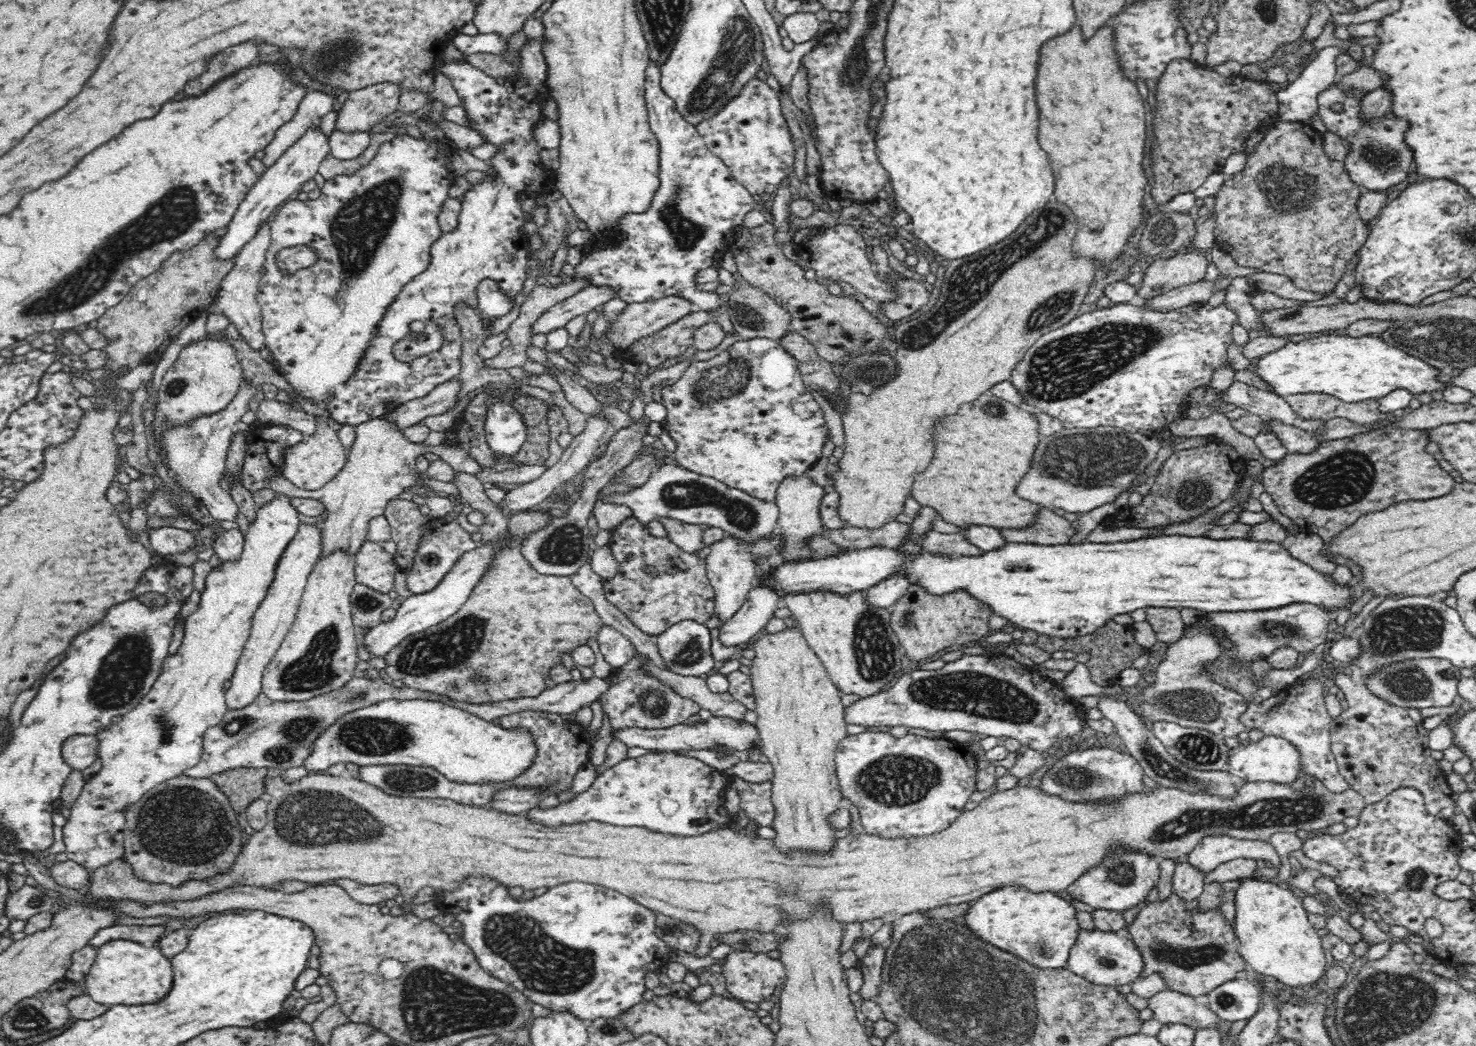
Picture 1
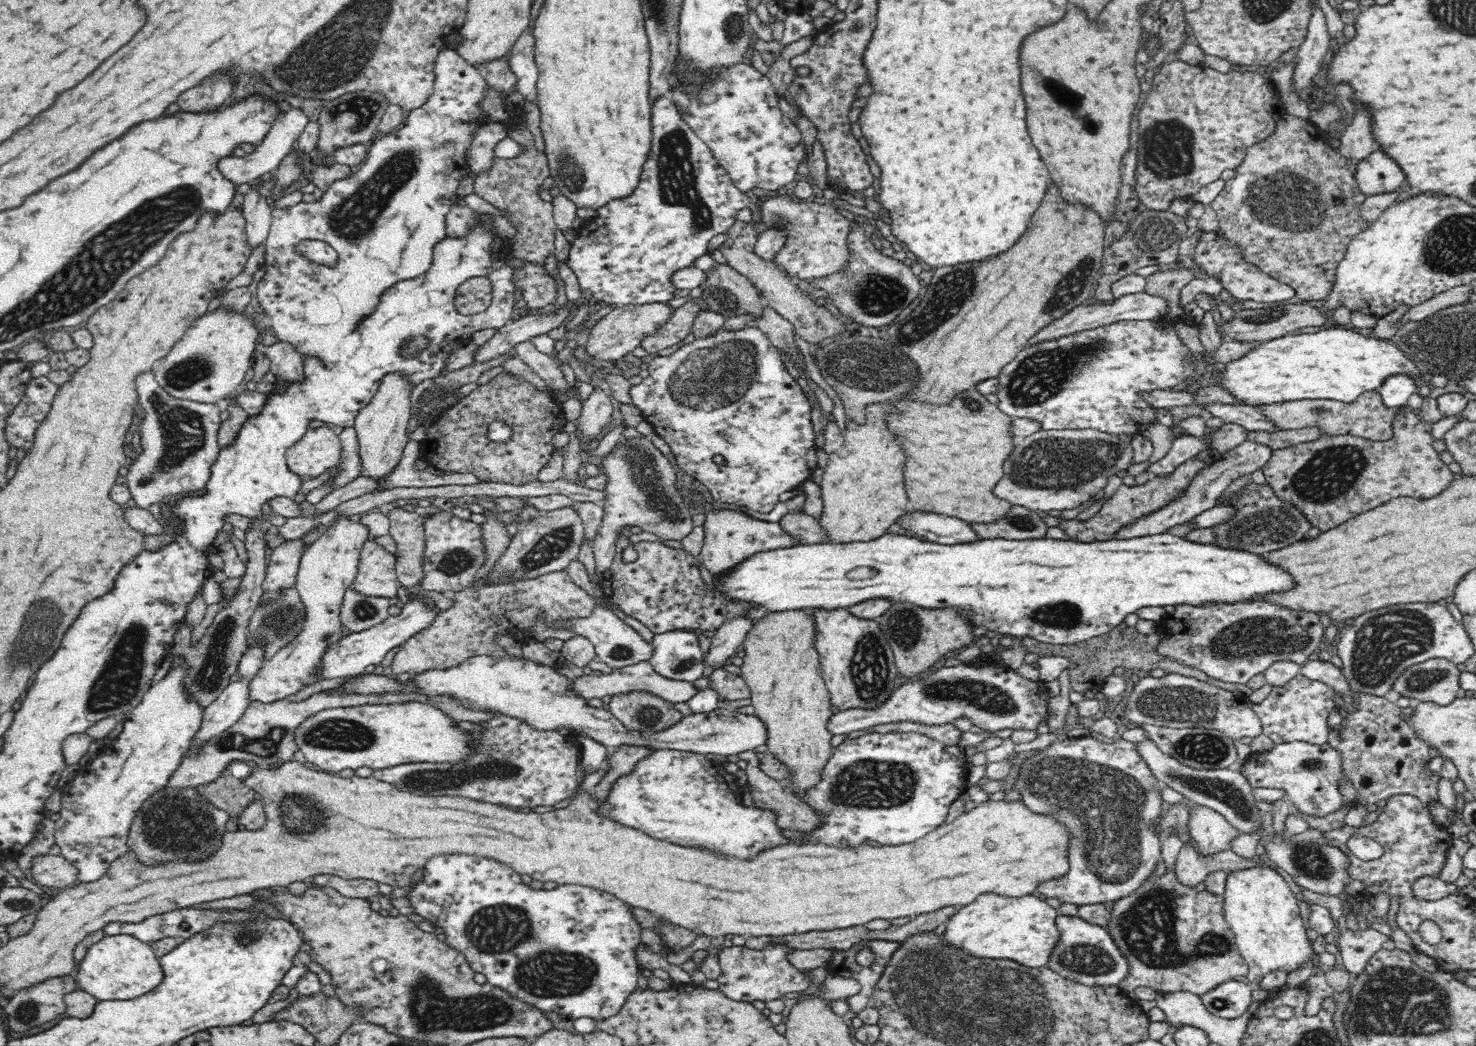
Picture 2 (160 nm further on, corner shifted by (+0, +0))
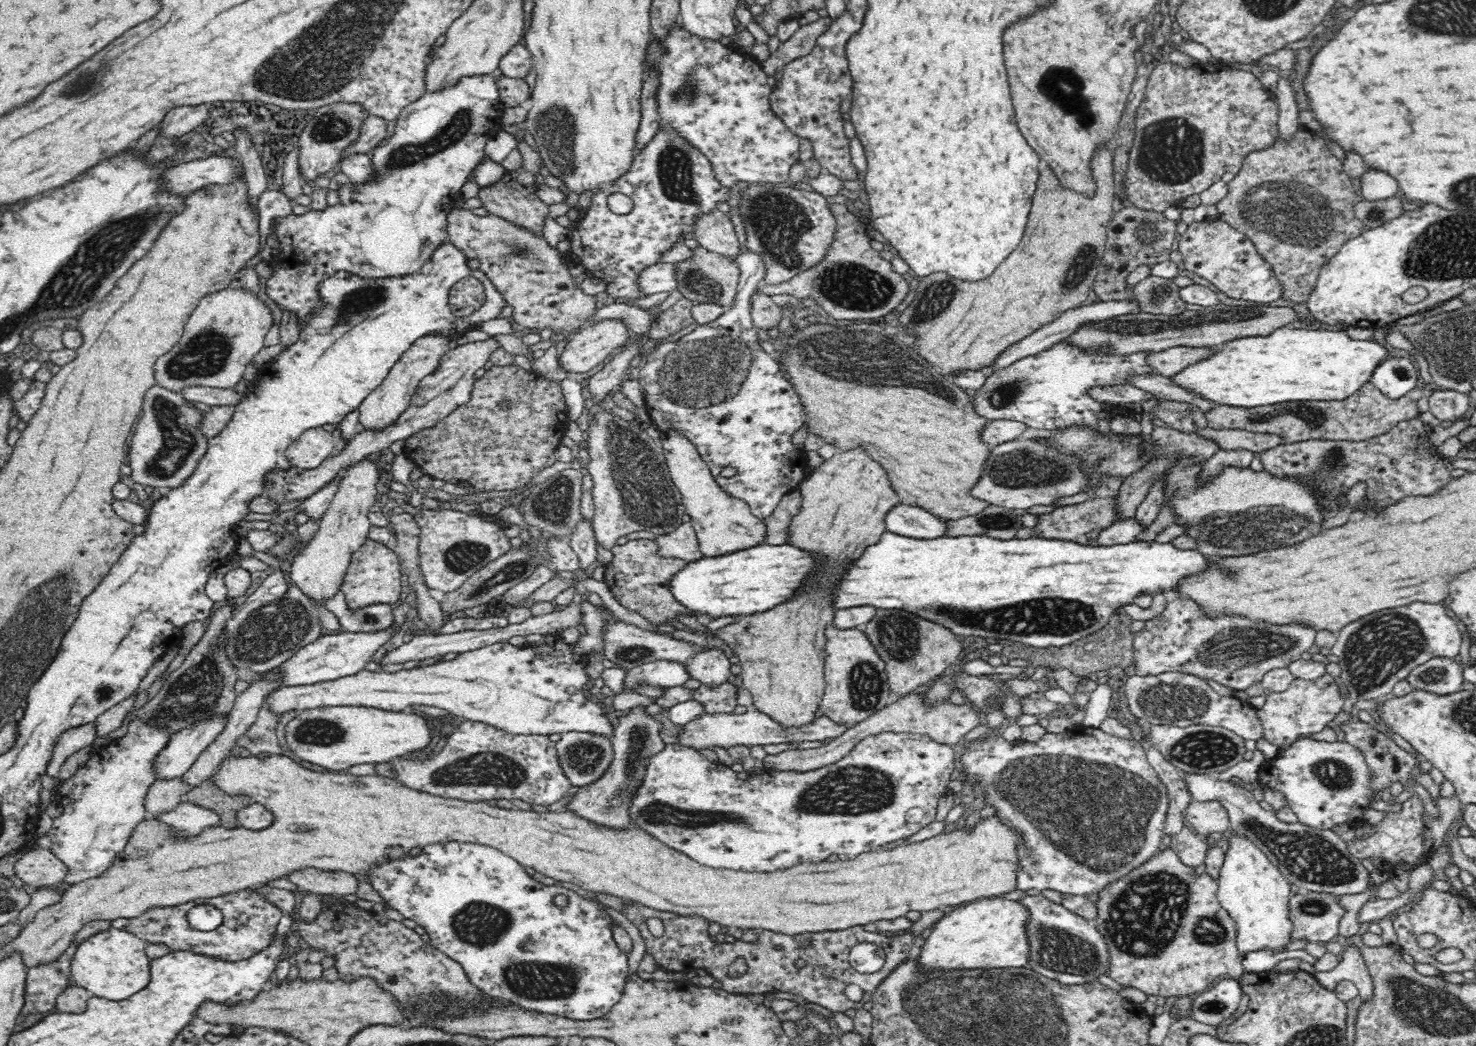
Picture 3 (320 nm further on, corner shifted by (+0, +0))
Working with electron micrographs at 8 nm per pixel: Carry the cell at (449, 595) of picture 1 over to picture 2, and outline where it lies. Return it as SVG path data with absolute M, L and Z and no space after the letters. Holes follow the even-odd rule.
M413 599L408 601L401 608L401 613L393 616L390 615L384 622L371 626L368 630L353 632L342 636L338 642L328 644L324 650L324 656L318 666L314 666L312 675L314 679L330 680L331 678L348 678L364 674L364 670L370 664L380 665L382 659L394 646L404 644L409 638L418 634L421 630L428 628L436 618L436 612L433 606L428 606L426 602Z

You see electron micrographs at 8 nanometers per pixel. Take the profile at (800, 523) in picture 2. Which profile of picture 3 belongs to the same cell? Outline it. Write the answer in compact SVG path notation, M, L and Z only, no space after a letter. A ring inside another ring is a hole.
M792 490L782 497L776 511L762 519L762 523L766 525L766 538L762 543L781 545L788 542L788 524L792 520L792 514L800 509L800 504L801 498L797 490Z

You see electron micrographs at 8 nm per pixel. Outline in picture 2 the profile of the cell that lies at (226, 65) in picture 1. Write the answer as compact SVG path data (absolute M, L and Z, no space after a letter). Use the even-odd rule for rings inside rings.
M224 76L206 78L206 84L198 88L186 90L178 106L182 112L206 112L206 110L218 110L227 101L232 92L232 84Z

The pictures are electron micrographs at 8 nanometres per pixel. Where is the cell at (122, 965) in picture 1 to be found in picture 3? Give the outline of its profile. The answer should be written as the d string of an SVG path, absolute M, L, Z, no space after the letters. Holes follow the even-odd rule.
M110 927L96 932L78 943L70 960L70 977L73 985L80 986L93 996L108 1000L124 1000L143 990L149 983L150 959L146 956L147 941L131 932Z

